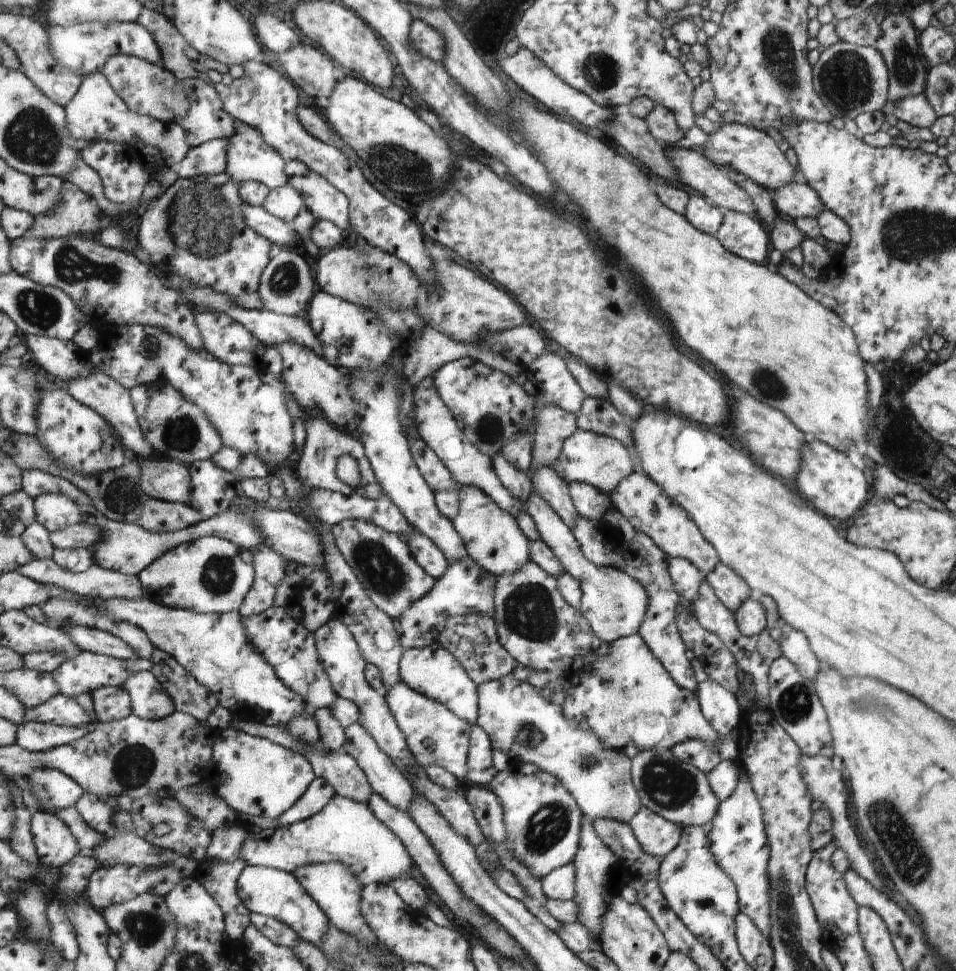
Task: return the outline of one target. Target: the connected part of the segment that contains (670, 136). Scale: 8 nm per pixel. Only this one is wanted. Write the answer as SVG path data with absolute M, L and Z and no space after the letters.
M656 103L645 118L651 135L663 144L680 144L685 140L675 116L664 105Z

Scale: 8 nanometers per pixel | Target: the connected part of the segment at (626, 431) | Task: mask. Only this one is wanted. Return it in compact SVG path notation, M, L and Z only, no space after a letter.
M584 396L580 412L577 414L577 425L583 431L618 439L629 450L633 470L637 473L641 471L640 459L633 446L630 424L610 400Z

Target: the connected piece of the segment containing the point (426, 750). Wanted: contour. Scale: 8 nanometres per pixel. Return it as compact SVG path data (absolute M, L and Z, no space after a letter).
M401 680L383 694L386 695L391 713L398 723L399 729L403 731L404 738L417 764L424 769L428 765L438 765L464 782L469 769L467 754L469 753L472 724L448 710L447 706L436 699L428 698L427 695L412 690L412 687Z

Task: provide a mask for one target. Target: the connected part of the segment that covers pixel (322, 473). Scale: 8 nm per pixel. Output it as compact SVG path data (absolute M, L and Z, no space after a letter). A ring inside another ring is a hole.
M286 387L285 397L287 400L285 403L290 410L290 414L295 419L303 418L306 426L306 439L300 454L300 460L298 466L295 469L295 474L303 482L303 487L306 491L311 489L324 489L332 492L343 494L344 496L350 496L356 492L363 497L369 499L378 499L380 495L383 495L383 489L376 480L375 473L372 470L371 462L366 458L363 450L363 444L359 441L358 435L343 431L331 425L322 415L304 413L303 410L297 405L297 402L287 392ZM349 454L357 460L358 470L361 476L361 481L356 488L352 488L349 484L342 482L336 474L337 460L340 455Z

